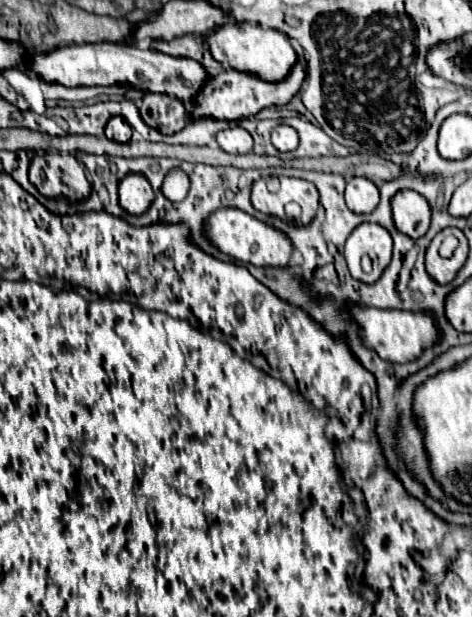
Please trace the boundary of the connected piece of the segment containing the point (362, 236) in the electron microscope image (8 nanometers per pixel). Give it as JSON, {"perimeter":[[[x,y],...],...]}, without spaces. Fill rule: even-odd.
{"perimeter":[[[361,223],[359,227],[355,227],[345,243],[345,259],[351,275],[363,283],[375,283],[391,261],[391,247],[393,247],[391,235],[381,225]],[[363,255],[369,255],[373,261],[371,273],[365,273],[361,269]]]}

